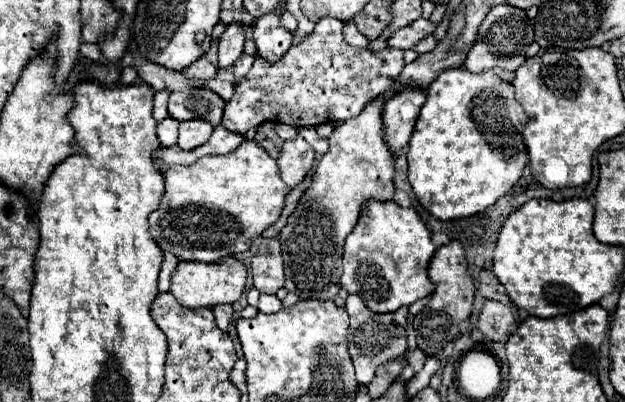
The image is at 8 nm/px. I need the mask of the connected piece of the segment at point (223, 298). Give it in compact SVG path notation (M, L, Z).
M223 258L221 262L179 262L173 276L171 276L171 294L177 298L177 302L181 306L187 308L199 308L199 306L207 306L213 308L215 304L233 304L241 298L243 290L245 290L245 276L247 270L245 266L231 258Z

